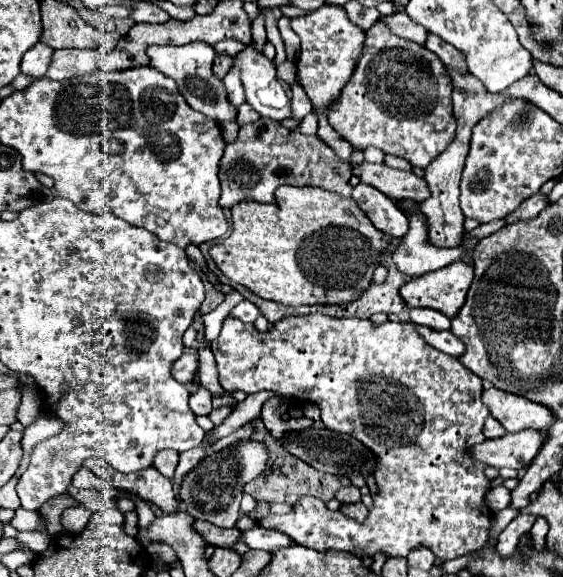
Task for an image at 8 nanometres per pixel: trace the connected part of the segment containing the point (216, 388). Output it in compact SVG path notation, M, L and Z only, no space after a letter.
M199 327L199 383L211 391L213 395L223 395L223 387L219 383L219 373L217 373L217 365L213 359L211 349L203 343L203 327Z

